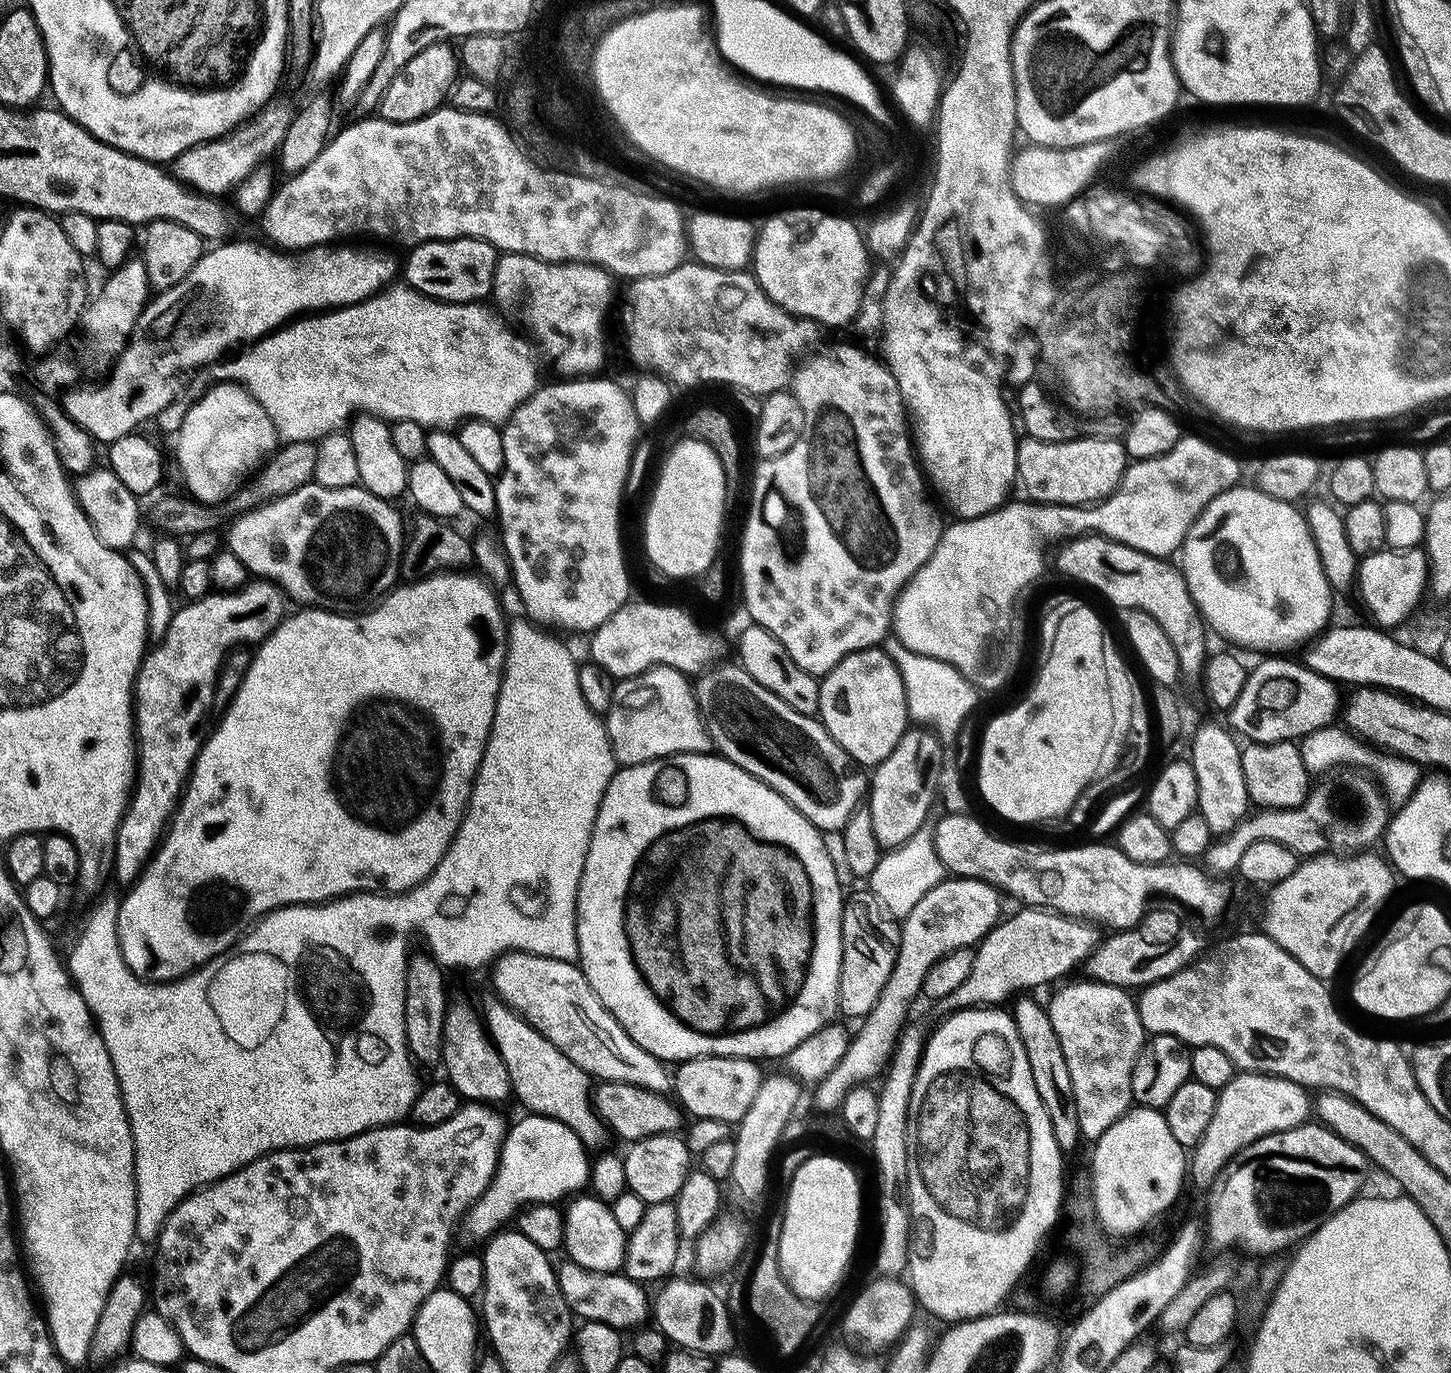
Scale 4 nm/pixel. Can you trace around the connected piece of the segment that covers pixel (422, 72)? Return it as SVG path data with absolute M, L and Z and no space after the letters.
M447 43L430 46L430 50L422 50L406 70L390 82L390 90L382 98L378 109L379 119L395 124L405 124L406 122L418 122L430 114L434 114L440 108L445 107L448 91L456 84L456 79L462 76L462 60L457 49Z

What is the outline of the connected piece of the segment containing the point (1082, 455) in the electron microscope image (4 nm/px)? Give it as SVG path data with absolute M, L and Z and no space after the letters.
M1077 438L1063 444L1021 439L1018 444L1018 480L1028 491L1027 499L1038 504L1054 504L1062 508L1095 506L1108 499L1120 489L1124 473L1130 467L1127 447L1119 440Z

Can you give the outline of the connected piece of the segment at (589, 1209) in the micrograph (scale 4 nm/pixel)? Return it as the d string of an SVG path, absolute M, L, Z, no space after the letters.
M580 1194L564 1212L563 1251L580 1267L581 1273L610 1274L620 1272L628 1253L629 1229L612 1213L613 1205L595 1194Z

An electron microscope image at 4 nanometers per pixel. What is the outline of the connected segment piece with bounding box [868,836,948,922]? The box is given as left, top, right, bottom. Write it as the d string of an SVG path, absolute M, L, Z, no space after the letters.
M932 836L927 840L910 839L901 848L889 851L881 857L879 865L868 879L870 891L884 905L892 919L903 922L920 900L947 879L948 871L938 858L936 841Z

